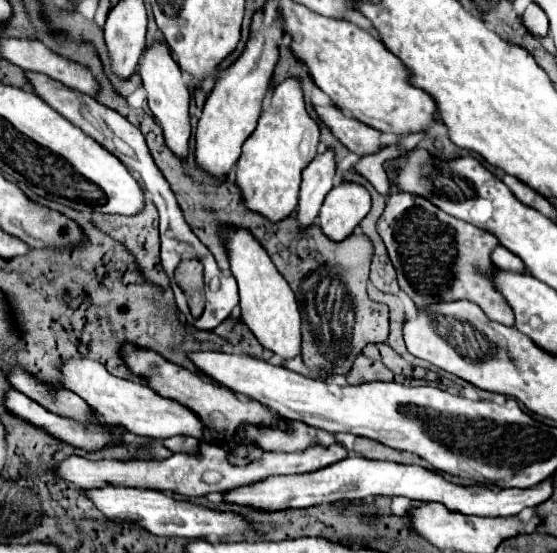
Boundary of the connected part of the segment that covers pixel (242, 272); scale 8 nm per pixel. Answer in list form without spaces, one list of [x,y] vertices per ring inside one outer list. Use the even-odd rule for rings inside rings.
[[[220,227],[220,235],[226,237],[226,249],[230,257],[230,271],[240,289],[240,311],[244,323],[260,341],[260,345],[284,361],[296,359],[300,351],[300,313],[292,289],[286,285],[286,279],[276,271],[274,263],[268,259],[268,253],[246,229],[228,229]]]

